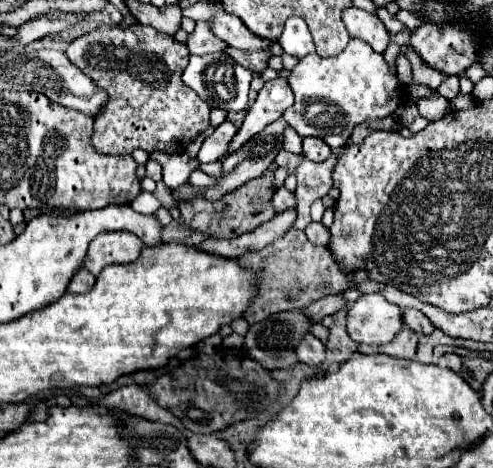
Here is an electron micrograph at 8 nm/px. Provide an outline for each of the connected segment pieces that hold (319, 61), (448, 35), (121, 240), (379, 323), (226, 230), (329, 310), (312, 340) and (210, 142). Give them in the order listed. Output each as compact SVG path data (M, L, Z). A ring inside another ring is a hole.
M351 39L337 57L323 59L317 53L305 55L293 67L287 81L293 89L295 103L283 113L283 119L301 137L319 137L331 149L347 145L357 123L391 115L403 101L403 87L395 71L387 67L381 53L375 53L361 39Z
M425 23L411 31L409 47L423 63L445 75L461 75L477 61L473 39L469 39L461 27L433 27Z
M105 231L89 243L87 255L83 259L83 267L87 271L93 271L93 275L99 275L101 269L107 265L135 261L141 249L143 243L133 233Z
M379 293L361 295L347 311L347 333L357 343L389 343L401 325L401 309Z
M267 169L261 177L251 179L249 183L237 187L237 191L231 191L229 195L225 195L225 199L219 199L217 203L209 203L207 199L193 199L189 203L179 203L177 207L187 227L211 237L233 239L247 231L253 231L255 227L275 217L275 207L271 205L273 195L275 195L275 173L273 169Z
M329 295L329 297L323 297L323 299L311 303L309 307L303 307L301 311L309 321L317 321L319 323L321 317L333 315L333 313L337 313L337 309L341 309L345 305L347 305L347 301L341 295Z
M307 333L301 339L301 343L297 345L295 353L297 353L299 361L303 361L303 363L307 363L311 367L319 365L325 359L325 347L323 347L323 343L315 335L311 335L311 333Z
M223 121L203 143L199 155L197 155L197 161L199 163L211 163L211 161L219 161L225 157L227 149L229 149L229 143L233 141L237 133L237 127L229 121Z

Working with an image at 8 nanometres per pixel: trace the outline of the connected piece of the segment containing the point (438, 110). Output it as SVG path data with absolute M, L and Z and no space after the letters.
M435 93L435 95L429 95L429 97L421 97L417 101L417 107L419 107L419 113L425 119L437 121L437 119L441 119L449 111L449 101L443 99L439 93Z

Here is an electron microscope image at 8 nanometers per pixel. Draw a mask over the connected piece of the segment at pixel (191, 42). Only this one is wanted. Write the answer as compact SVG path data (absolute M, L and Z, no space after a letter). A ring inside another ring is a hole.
M203 21L197 23L195 31L189 35L189 39L187 39L185 45L187 45L189 53L193 53L193 55L215 53L215 51L223 51L227 47L227 43L223 43L221 39L217 39Z

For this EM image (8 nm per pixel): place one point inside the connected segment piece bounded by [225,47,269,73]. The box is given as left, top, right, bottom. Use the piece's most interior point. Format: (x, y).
(255, 60)

